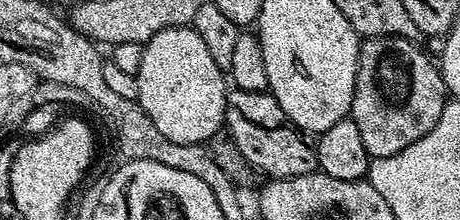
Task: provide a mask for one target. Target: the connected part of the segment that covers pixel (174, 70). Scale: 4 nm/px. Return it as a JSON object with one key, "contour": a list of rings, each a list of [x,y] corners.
{"contour":[[[192,25],[167,28],[145,43],[143,64],[139,64],[137,73],[139,96],[137,103],[151,116],[155,128],[167,136],[167,140],[175,140],[175,144],[195,144],[196,146],[208,143],[222,129],[225,120],[225,103],[227,101],[227,78],[215,64],[210,49],[207,48],[203,36],[193,29]]]}

